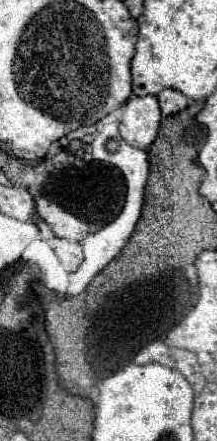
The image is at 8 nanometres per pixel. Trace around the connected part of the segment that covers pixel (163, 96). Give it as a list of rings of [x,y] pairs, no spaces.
[[[163,89],[157,95],[157,99],[159,99],[159,105],[161,105],[161,113],[165,117],[183,111],[189,105],[189,99],[181,91],[175,91],[175,89]]]

